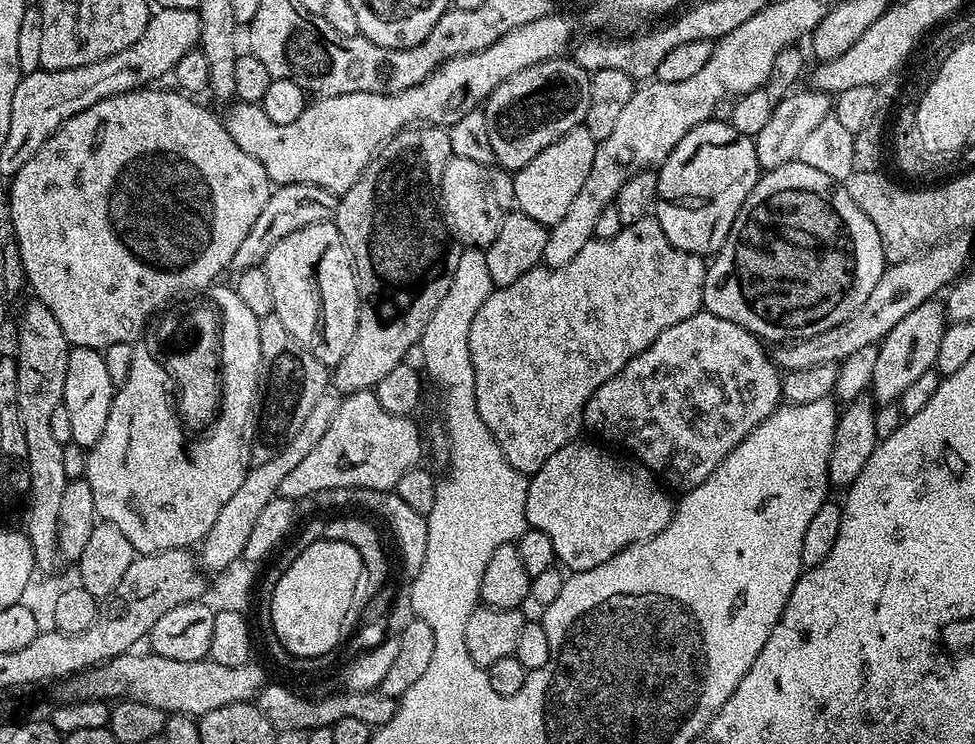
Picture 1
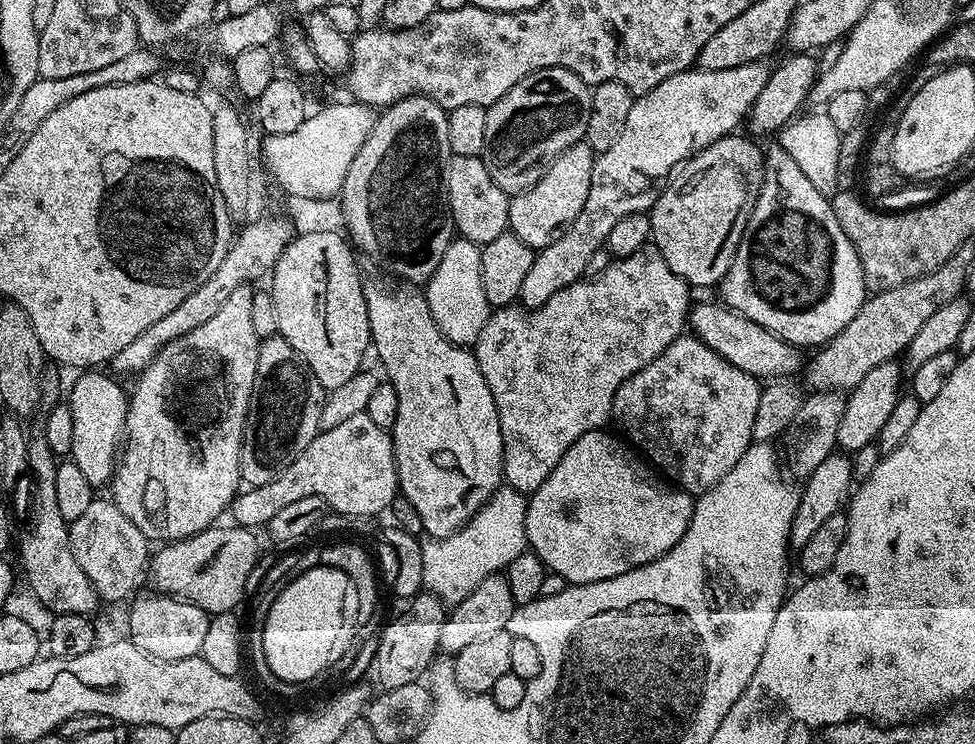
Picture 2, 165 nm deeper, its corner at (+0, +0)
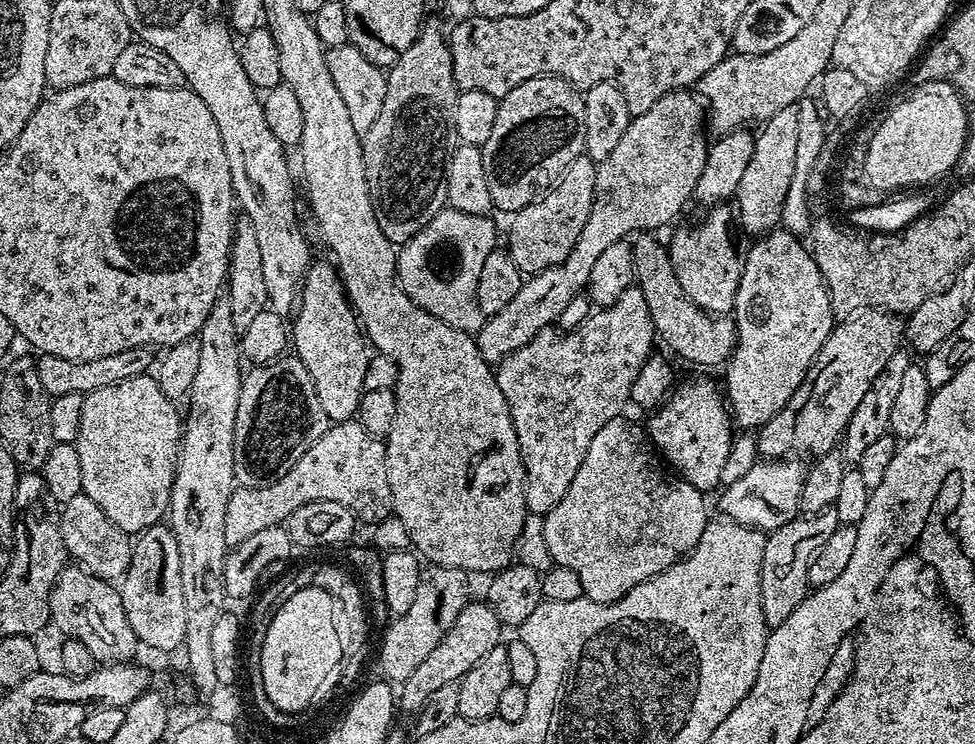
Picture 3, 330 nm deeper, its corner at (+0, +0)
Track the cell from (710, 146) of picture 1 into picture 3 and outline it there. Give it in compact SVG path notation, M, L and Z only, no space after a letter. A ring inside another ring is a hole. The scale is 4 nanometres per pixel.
M720 203L709 207L701 224L696 224L693 228L680 228L672 236L672 241L667 241L668 257L674 266L674 274L678 278L678 286L689 298L702 310L713 314L728 314L735 309L736 291L740 285L740 269L742 267L742 252L736 249L736 244L732 241L732 224L734 212L731 207L728 209L727 203Z

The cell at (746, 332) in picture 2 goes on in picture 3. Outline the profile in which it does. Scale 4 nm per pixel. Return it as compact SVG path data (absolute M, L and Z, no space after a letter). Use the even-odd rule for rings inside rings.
M640 234L632 244L636 259L636 280L646 298L652 325L656 327L657 337L676 356L689 360L692 364L705 364L712 368L715 364L727 365L731 361L738 343L736 321L724 314L713 314L702 310L678 286L674 266L668 257L668 249L655 240L655 235Z

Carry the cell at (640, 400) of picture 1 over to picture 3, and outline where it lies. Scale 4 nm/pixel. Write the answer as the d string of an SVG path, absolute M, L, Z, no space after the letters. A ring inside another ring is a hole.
M688 380L675 388L676 385L667 399L651 413L648 436L656 443L655 451L680 471L677 472L679 479L708 494L711 488L721 487L722 465L730 455L734 439L734 420L725 393L716 389L714 381Z

